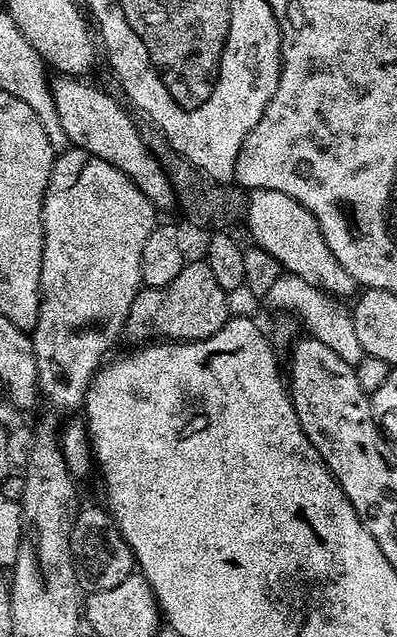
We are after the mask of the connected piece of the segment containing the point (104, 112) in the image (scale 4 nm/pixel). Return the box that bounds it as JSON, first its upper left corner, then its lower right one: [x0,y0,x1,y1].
[51,74,173,210]

